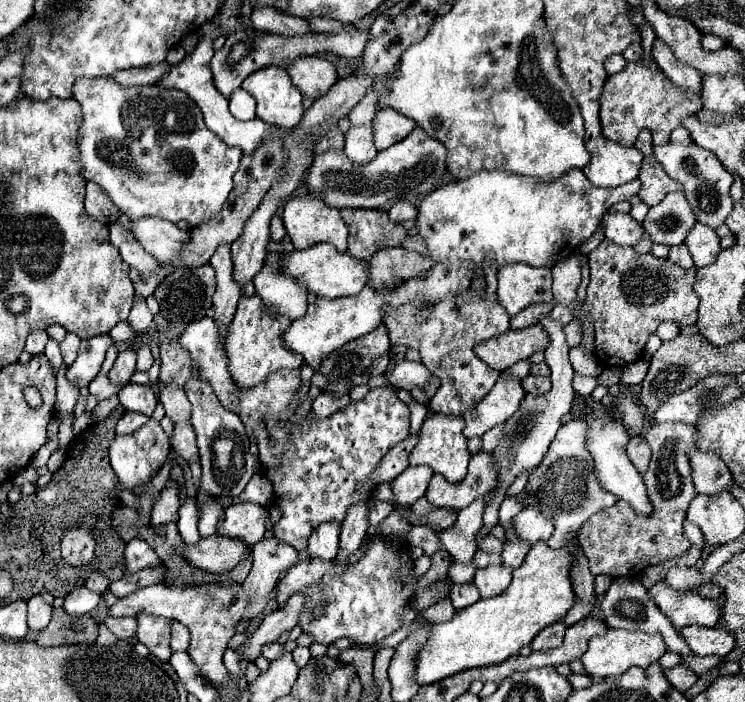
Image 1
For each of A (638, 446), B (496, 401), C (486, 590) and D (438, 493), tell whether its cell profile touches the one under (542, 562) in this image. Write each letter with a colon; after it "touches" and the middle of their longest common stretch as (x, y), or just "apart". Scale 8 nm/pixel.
A: apart
B: apart
C: touches (503, 590)
D: apart

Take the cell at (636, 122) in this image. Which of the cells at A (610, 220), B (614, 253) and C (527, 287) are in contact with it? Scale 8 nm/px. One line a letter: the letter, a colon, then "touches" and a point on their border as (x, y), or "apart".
A: apart
B: apart
C: apart

